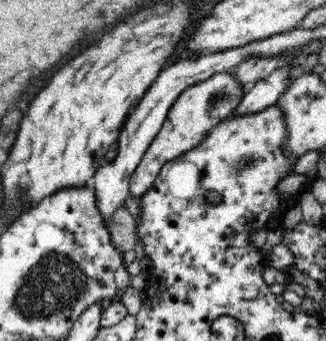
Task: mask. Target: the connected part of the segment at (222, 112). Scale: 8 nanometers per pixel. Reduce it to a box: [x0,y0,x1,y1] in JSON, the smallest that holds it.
[129,70,247,198]

